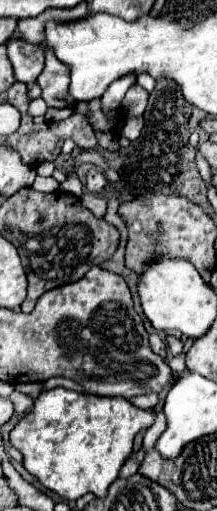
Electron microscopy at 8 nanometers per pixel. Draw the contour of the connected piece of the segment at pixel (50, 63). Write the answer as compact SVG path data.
M47 46L45 48L45 68L41 76L37 78L37 84L41 86L41 98L45 100L47 106L53 106L53 108L73 108L75 106L75 100L73 100L73 105L70 105L72 101L68 92L70 72L69 66L57 60L53 50Z

